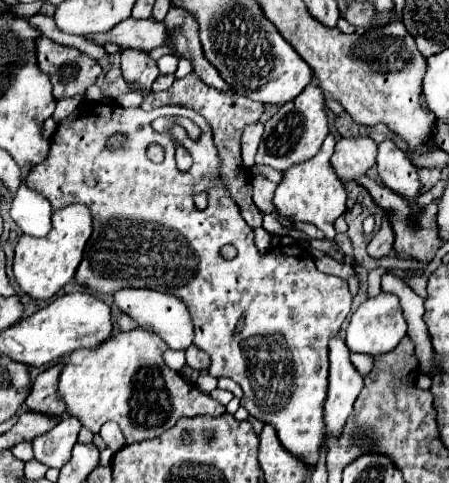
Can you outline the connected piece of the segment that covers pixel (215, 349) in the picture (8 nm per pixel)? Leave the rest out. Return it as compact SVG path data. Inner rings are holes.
M85 101L57 125L49 155L29 173L27 187L47 197L53 209L71 203L83 203L91 209L93 235L87 241L83 261L75 273L75 281L81 287L95 293L115 293L119 289L135 287L179 297L187 305L195 325L195 347L205 349L211 355L209 373L213 377L229 377L239 383L245 393L241 405L249 411L249 415L263 423L273 423L283 447L309 463L309 467L317 463L325 429L323 403L327 397L329 337L339 333L339 327L351 309L353 295L349 293L345 279L317 271L309 253L297 245L277 245L265 255L257 251L253 243L253 229L243 221L239 207L219 183L219 157L211 139L211 127L199 113L181 105L159 107L147 113L143 109L123 109L113 103ZM161 115L191 117L195 125L199 125L201 137L193 141L181 125L175 125L169 133L157 133L151 123ZM113 133L127 135L127 143L121 149L105 147L107 137ZM175 141L181 143L193 157L189 171L179 171L175 165ZM149 143L159 143L165 149L163 163L147 159L145 147ZM201 191L209 193L205 209L197 209L193 201ZM223 245L233 245L237 249L237 257L231 261L223 259L219 253ZM241 315L245 317L243 331L233 335Z

